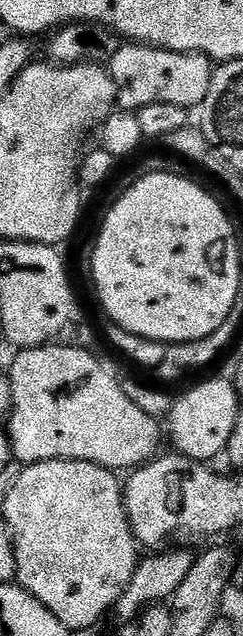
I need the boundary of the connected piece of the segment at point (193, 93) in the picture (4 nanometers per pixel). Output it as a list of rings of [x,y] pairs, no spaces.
[[[122,43],[121,48],[109,61],[107,71],[117,87],[117,102],[122,109],[140,110],[155,102],[172,102],[190,110],[200,109],[203,98],[211,86],[215,64],[201,52],[172,52],[166,48],[151,48],[147,44]]]

